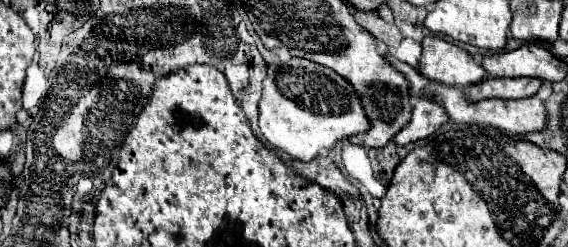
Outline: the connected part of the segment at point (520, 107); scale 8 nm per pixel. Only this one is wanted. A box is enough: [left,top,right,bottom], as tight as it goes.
[384,52,546,134]

